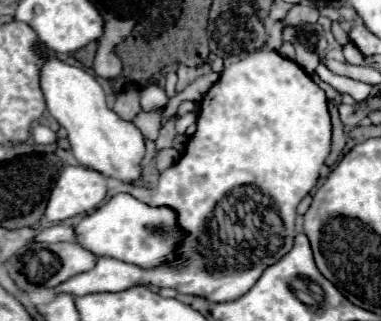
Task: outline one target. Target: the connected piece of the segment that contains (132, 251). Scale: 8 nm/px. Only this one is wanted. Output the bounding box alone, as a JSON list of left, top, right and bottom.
[75,193,181,267]

